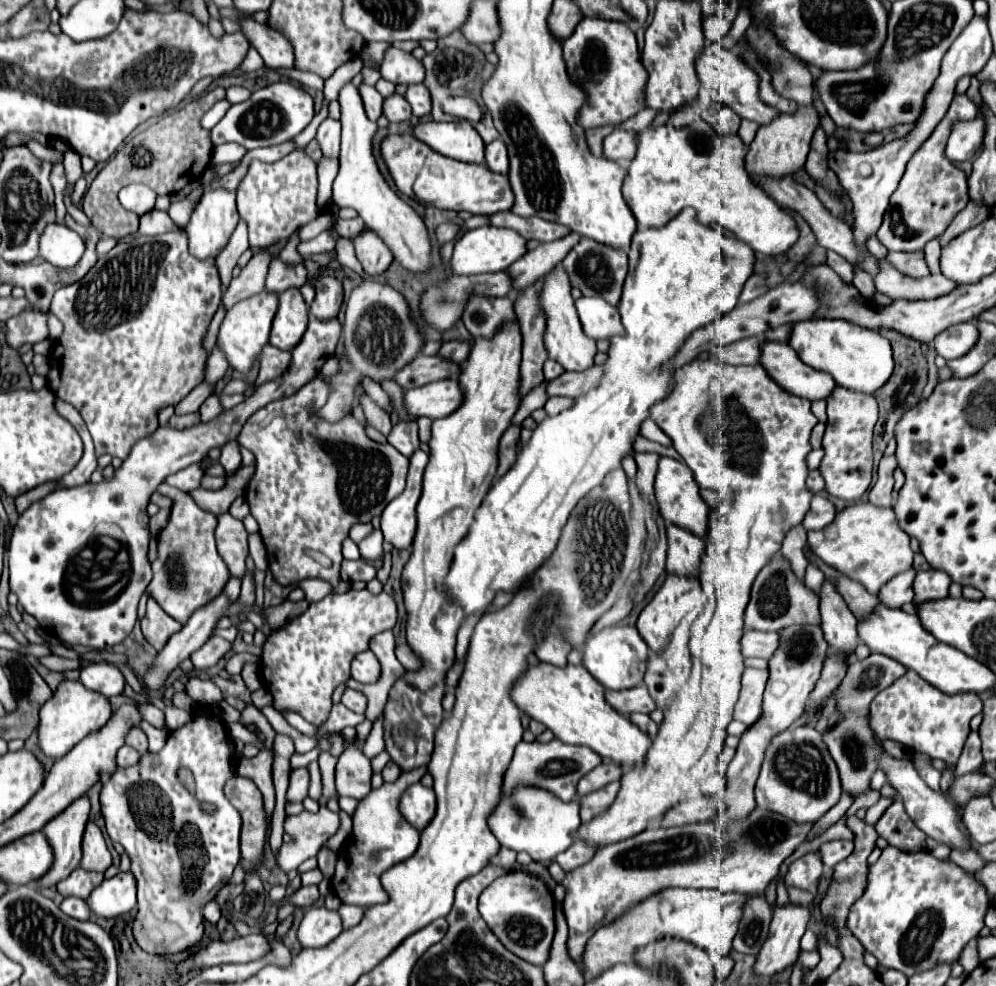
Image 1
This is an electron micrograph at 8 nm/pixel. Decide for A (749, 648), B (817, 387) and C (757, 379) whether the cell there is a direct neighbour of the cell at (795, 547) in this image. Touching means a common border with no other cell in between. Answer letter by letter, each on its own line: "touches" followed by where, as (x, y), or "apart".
A: apart
B: apart
C: touches (785, 535)

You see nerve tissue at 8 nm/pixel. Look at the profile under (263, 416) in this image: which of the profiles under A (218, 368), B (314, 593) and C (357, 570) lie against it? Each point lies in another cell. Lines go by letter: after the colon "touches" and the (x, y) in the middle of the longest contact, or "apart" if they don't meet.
A: apart
B: touches (316, 578)
C: touches (340, 570)

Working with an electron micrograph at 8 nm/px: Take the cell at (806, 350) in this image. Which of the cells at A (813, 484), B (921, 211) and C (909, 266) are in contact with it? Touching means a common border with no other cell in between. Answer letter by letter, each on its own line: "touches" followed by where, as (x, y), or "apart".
A: apart
B: apart
C: apart

